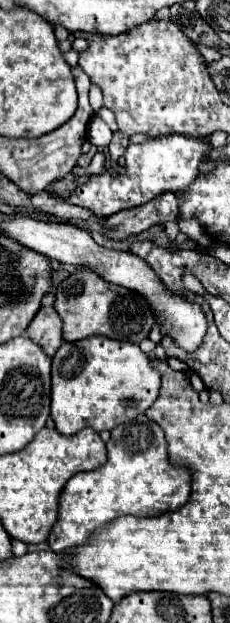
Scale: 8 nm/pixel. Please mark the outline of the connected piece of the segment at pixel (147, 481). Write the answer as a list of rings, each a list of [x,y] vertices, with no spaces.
[[[139,414],[135,420],[125,422],[115,430],[111,430],[111,440],[107,442],[107,462],[101,468],[93,472],[79,472],[65,484],[59,496],[59,516],[55,526],[51,528],[47,544],[49,548],[53,548],[53,552],[63,552],[71,546],[85,544],[95,530],[99,530],[113,518],[119,518],[125,514],[145,518],[145,516],[159,516],[165,512],[173,512],[187,502],[189,488],[191,488],[189,472],[185,468],[171,466],[167,460],[167,442],[161,426],[149,420],[145,414]]]

